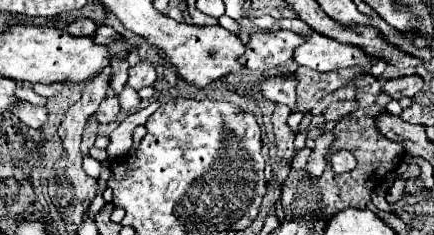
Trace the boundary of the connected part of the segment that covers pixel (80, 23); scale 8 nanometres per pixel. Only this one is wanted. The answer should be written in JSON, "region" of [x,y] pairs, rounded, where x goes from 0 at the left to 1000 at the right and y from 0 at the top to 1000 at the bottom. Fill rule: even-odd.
{"region":[[[175,81],[175,89],[161,89],[152,123],[157,123],[157,140],[171,149],[171,157],[184,157],[184,149],[217,149],[221,98],[207,89],[207,81]]]}

